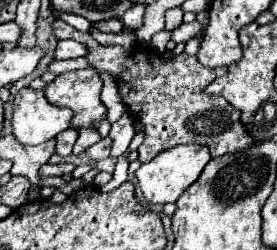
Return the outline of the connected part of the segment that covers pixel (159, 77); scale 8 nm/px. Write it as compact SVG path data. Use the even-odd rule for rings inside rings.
M55 18L55 22L53 22L53 36L57 40L71 38L71 40L77 40L77 42L85 44L87 46L87 56L85 58L87 58L89 66L95 68L97 72L107 72L117 82L119 96L123 98L123 104L127 106L131 116L135 116L135 120L143 124L145 134L147 134L145 142L137 150L139 152L139 160L143 164L151 162L159 152L163 152L167 148L173 148L173 146L179 146L179 144L201 144L201 146L207 146L211 150L213 158L245 150L245 148L249 148L253 144L253 140L243 130L243 124L239 122L239 112L225 98L205 96L203 94L203 88L209 82L213 82L215 78L225 76L227 68L213 68L213 70L205 68L203 64L199 64L197 56L187 56L187 54L179 54L175 58L163 58L151 46L143 46L143 44L135 44L131 52L125 52L123 46L101 46L91 36L91 32L79 32L79 30L75 30L73 26L65 24L59 18Z

